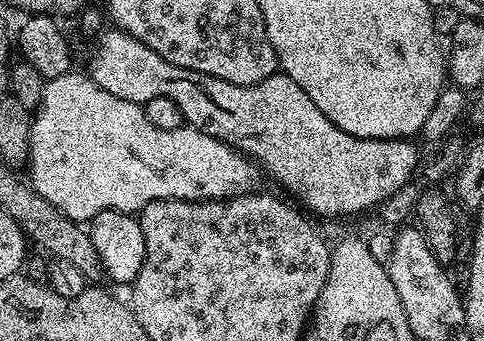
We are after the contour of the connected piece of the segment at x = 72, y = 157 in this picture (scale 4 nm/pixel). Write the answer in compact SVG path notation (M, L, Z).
M70 71L45 83L42 102L32 117L28 143L30 186L62 214L77 222L91 222L103 212L139 213L152 200L231 200L255 189L252 187L262 177L256 161L191 126L158 130L141 105L114 98L93 82L91 75L79 76L78 72Z

